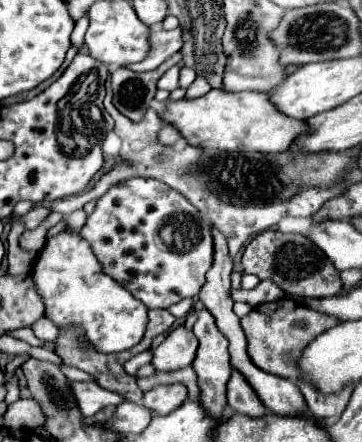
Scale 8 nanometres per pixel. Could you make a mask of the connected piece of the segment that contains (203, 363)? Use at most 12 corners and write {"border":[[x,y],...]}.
{"border":[[209,310],[193,326],[199,402],[213,420],[227,406],[227,338]]}

